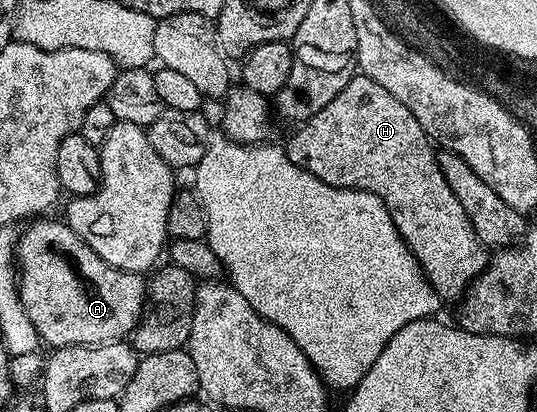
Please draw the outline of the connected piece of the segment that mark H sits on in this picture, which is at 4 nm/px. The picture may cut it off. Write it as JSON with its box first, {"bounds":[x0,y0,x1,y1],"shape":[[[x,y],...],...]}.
{"bounds":[286,74,490,301],"shape":[[[357,74],[353,76],[350,82],[346,82],[346,86],[334,99],[326,102],[326,106],[322,106],[322,110],[318,110],[318,114],[314,114],[308,120],[303,121],[297,128],[300,129],[289,138],[288,144],[286,143],[286,151],[290,162],[294,162],[294,166],[314,174],[314,178],[318,178],[335,188],[356,188],[359,192],[374,194],[387,206],[388,213],[398,230],[398,234],[402,234],[406,246],[412,251],[416,261],[420,263],[420,269],[424,271],[424,277],[428,279],[432,289],[440,295],[441,301],[459,301],[463,297],[464,289],[486,267],[490,256],[485,245],[481,244],[478,234],[474,234],[474,226],[470,226],[470,218],[466,218],[466,210],[462,210],[458,198],[454,198],[454,190],[450,190],[450,182],[446,182],[446,178],[440,169],[440,158],[437,149],[434,147],[433,141],[429,140],[422,130],[422,126],[418,126],[418,118],[414,118],[414,114],[410,114],[410,110],[406,110],[406,106],[402,106],[402,102],[398,102],[398,98],[394,98],[394,94],[390,94],[390,90],[382,90],[382,86],[378,86],[378,82],[374,82],[366,75]]]}

